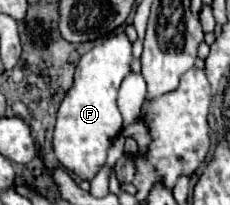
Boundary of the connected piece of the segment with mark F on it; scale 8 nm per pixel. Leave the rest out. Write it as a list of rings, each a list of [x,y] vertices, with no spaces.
[[[120,32],[104,38],[80,58],[74,74],[74,84],[58,108],[54,128],[54,154],[68,172],[78,174],[82,180],[92,180],[96,176],[96,172],[106,162],[112,142],[122,132],[122,116],[116,106],[116,94],[124,76],[130,74],[130,64],[132,44],[128,36]]]

